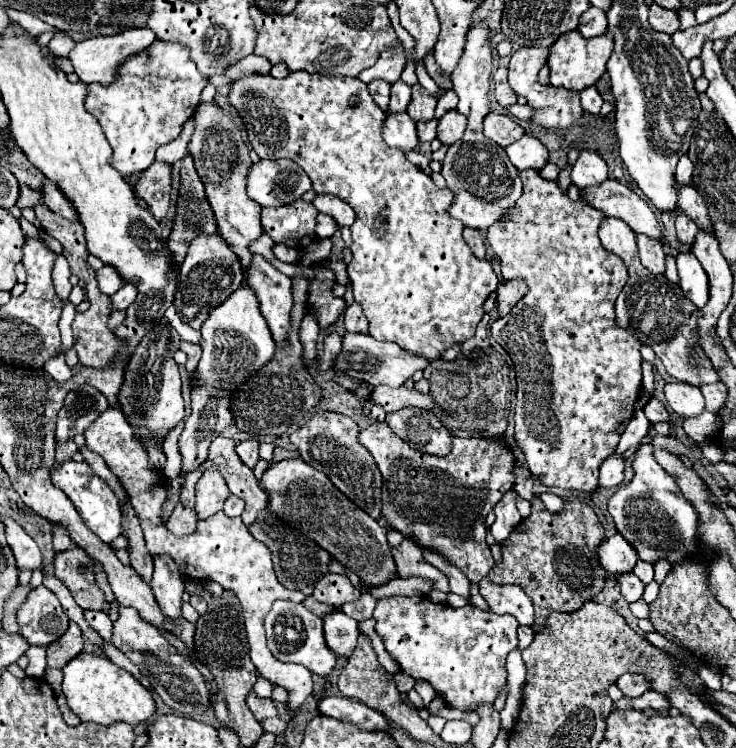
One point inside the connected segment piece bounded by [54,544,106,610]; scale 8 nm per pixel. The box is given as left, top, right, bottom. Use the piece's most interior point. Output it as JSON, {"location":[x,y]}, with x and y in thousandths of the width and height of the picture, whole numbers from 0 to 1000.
{"location":[99,757]}

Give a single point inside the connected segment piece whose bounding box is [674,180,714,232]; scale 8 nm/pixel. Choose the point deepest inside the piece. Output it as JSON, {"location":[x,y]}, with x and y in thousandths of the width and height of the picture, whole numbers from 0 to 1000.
{"location":[936,267]}

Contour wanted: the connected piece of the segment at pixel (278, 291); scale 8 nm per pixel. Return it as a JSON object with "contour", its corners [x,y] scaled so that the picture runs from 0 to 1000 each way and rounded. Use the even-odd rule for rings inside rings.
{"contour":[[[345,342],[345,353],[340,356],[337,380],[348,390],[353,404],[356,422],[361,425],[372,457],[378,465],[391,465],[391,447],[397,441],[397,372],[378,364],[364,348],[356,342]]]}

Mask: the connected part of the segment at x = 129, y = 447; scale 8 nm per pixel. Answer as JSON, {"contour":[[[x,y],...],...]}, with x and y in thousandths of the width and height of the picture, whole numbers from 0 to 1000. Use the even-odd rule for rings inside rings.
{"contour":[[[147,545],[139,551],[139,556],[114,578],[117,596],[136,607],[147,626],[163,639],[168,647],[174,663],[179,663],[179,679],[190,695],[198,733],[207,743],[228,741],[245,759],[245,765],[258,775],[288,775],[296,778],[302,786],[315,789],[326,807],[332,821],[332,837],[337,845],[337,861],[340,861],[340,880],[351,898],[364,906],[370,914],[383,917],[391,922],[391,949],[399,955],[399,949],[424,928],[424,898],[416,890],[408,888],[389,888],[372,880],[361,861],[361,845],[359,845],[359,824],[367,818],[370,807],[375,802],[394,802],[394,805],[410,805],[416,797],[405,789],[386,786],[375,767],[370,754],[370,738],[351,722],[345,722],[337,711],[337,706],[329,701],[326,693],[307,690],[302,682],[280,695],[269,695],[269,706],[261,714],[239,717],[234,714],[226,701],[220,698],[220,679],[228,666],[226,639],[215,634],[201,615],[201,604],[190,586],[182,580],[182,572],[177,570],[174,559],[155,545]]]}

